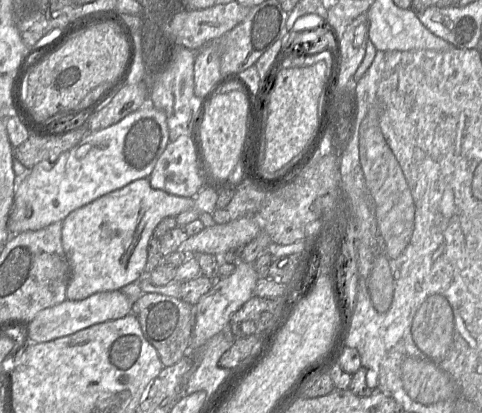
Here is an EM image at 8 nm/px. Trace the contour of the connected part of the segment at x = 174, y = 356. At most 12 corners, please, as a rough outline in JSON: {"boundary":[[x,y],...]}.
{"boundary":[[151,292],[133,303],[163,367],[191,353],[194,306]]}

